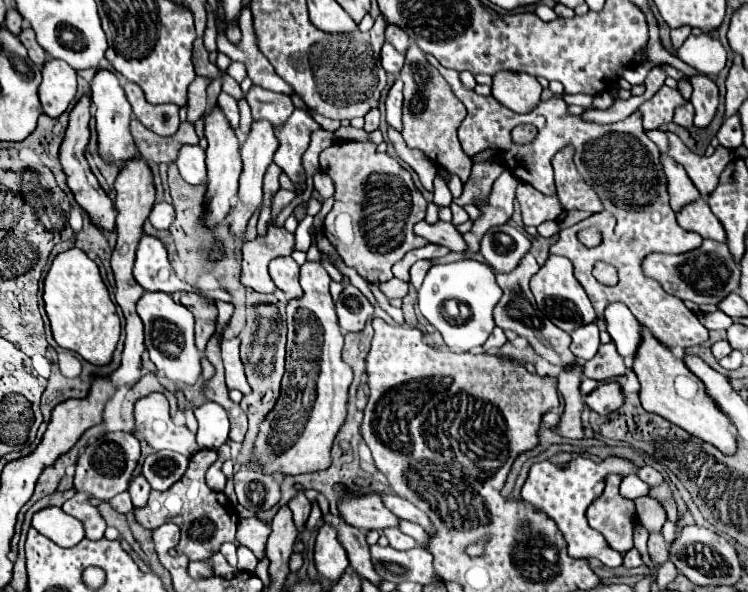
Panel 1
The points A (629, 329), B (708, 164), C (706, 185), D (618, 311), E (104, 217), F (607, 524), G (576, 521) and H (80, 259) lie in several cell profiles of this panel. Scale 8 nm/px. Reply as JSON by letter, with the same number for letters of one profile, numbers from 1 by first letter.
{"A":1,"B":2,"C":2,"D":1,"E":3,"F":4,"G":5,"H":6}

